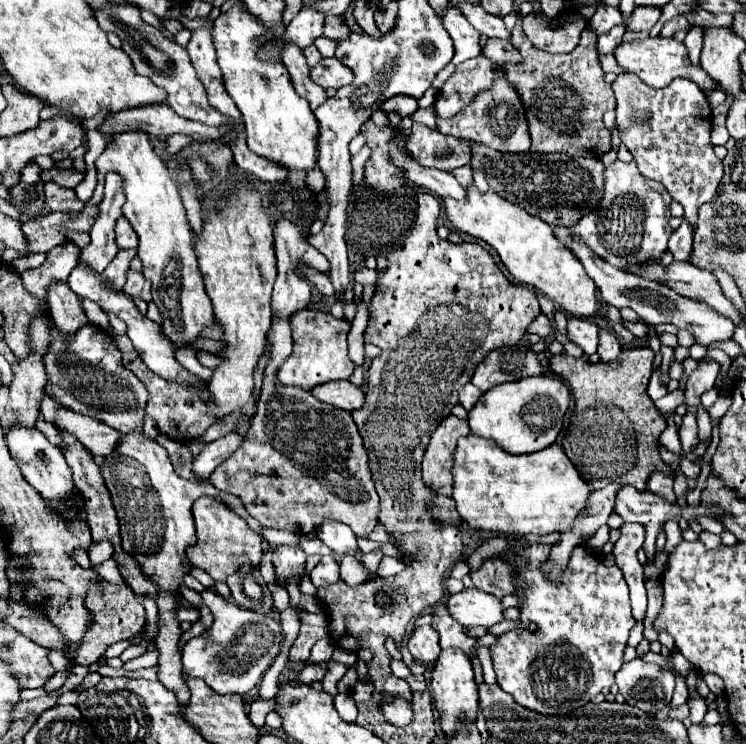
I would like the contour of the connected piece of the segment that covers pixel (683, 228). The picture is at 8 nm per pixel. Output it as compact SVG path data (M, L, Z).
M681 222L681 226L677 230L673 230L673 234L669 236L669 252L673 254L675 260L687 260L689 258L689 252L691 252L691 226L689 222Z

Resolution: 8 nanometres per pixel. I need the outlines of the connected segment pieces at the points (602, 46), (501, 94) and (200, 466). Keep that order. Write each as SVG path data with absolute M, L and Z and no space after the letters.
M621 24L615 26L615 28L611 28L609 32L601 34L601 36L599 36L599 42L597 42L597 50L599 50L601 54L611 54L613 48L621 42L623 34L625 34L625 30L623 30Z
M501 64L497 66L499 66L499 82L495 84L495 90L487 90L487 94L479 94L479 98L475 98L475 102L471 102L471 106L467 106L463 114L451 118L451 122L443 122L441 118L437 118L439 132L481 142L499 152L511 152L511 154L527 152L531 140L527 132L527 122L523 118L523 104L519 102L519 96L511 90L511 86L507 86L507 80L503 78L503 66Z
M229 432L227 436L209 442L209 444L203 448L203 452L199 454L199 458L193 460L193 472L195 472L199 478L207 480L209 474L211 474L221 462L225 462L225 460L241 446L241 442L245 442L245 436L243 436L243 434L237 434L237 432Z

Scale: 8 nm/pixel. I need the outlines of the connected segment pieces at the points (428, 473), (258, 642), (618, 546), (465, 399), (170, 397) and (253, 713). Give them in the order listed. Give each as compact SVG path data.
M449 414L433 432L423 458L423 480L435 488L437 494L451 496L451 452L457 446L457 438L467 434L471 434L467 420L453 414Z
M203 590L201 598L205 606L209 606L209 610L213 612L215 622L207 630L207 634L191 638L185 644L183 672L193 678L203 678L215 692L247 694L249 690L259 686L263 672L281 652L281 642L283 642L281 622L265 614L243 610L227 602L213 590Z
M625 522L621 526L621 536L615 542L615 560L617 566L623 570L625 580L631 590L631 606L635 620L645 618L645 608L647 608L647 596L645 596L645 582L643 582L643 566L637 560L637 550L643 546L645 540L645 530L641 524L629 524Z
M469 382L467 386L463 386L463 390L461 390L461 394L459 394L459 402L461 402L461 406L463 406L465 410L471 410L471 408L475 406L475 402L481 398L481 394L483 394L483 392Z
M117 336L115 342L117 342L117 348L123 354L123 366L129 368L145 384L145 388L149 392L149 400L147 400L145 410L155 420L157 428L163 434L167 434L167 436L171 436L175 440L191 440L191 438L203 436L205 430L211 424L215 424L215 418L207 412L207 406L203 404L203 400L193 390L187 390L187 386L181 386L180 384L171 384L171 382L159 378L155 372L151 372L145 366L145 362L141 360L141 356L135 352L135 348L133 348L133 344L131 344L131 340L127 336Z
M255 700L249 708L249 720L253 726L263 728L265 726L265 716L273 710L273 706L267 700Z

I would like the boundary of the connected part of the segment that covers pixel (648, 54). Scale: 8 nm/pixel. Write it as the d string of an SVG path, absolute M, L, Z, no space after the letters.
M655 36L655 38L643 38L643 40L631 40L631 42L621 42L615 52L613 52L617 64L625 70L625 72L633 72L637 74L647 86L651 88L665 88L671 84L673 78L689 78L693 80L703 92L717 88L715 82L711 82L711 78L707 78L707 72L699 66L693 66L689 62L687 56L687 48L683 46L683 42L677 42L675 38L663 38L663 36Z

